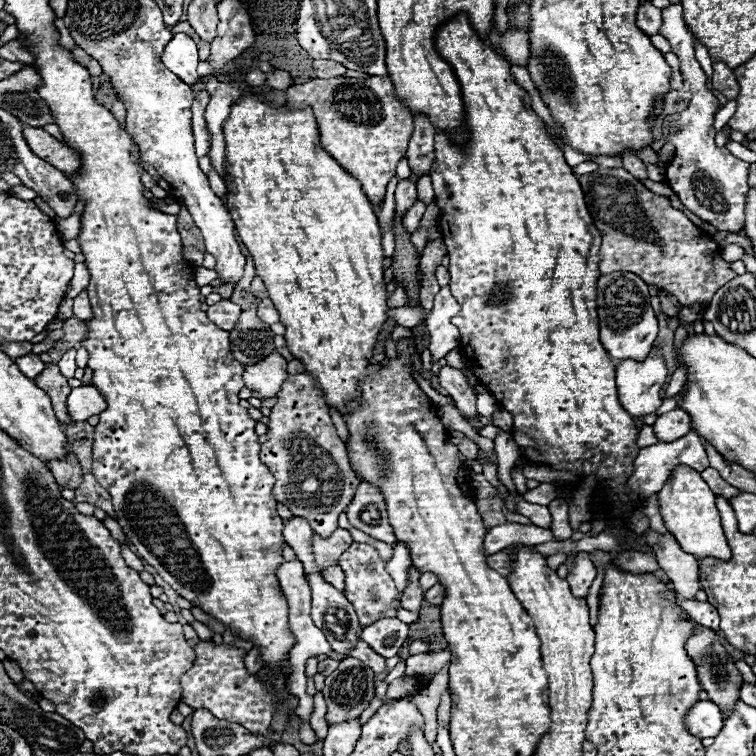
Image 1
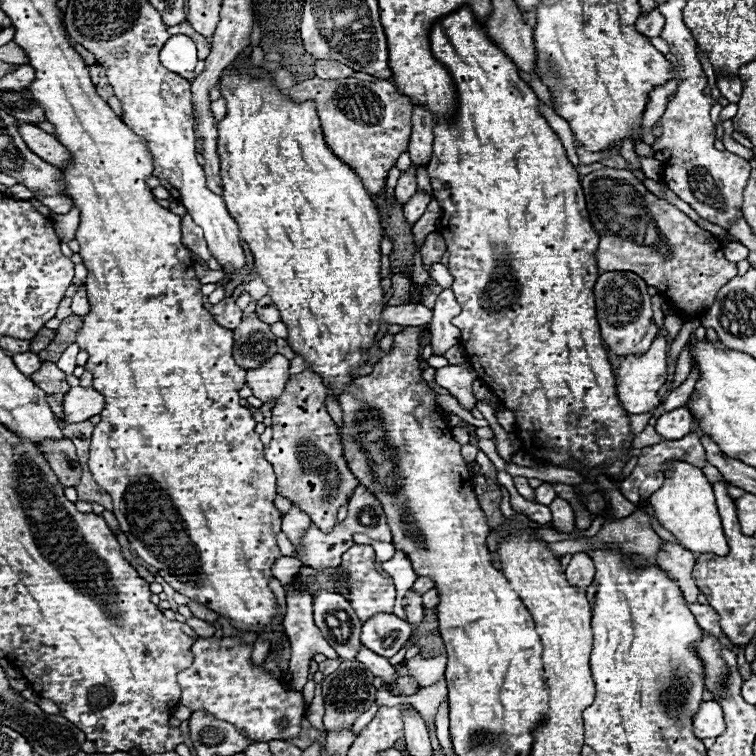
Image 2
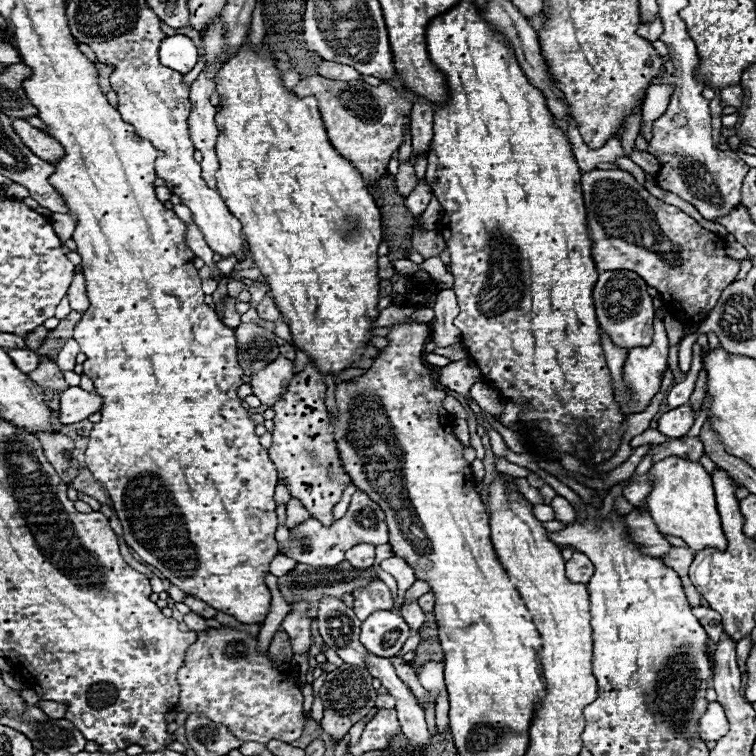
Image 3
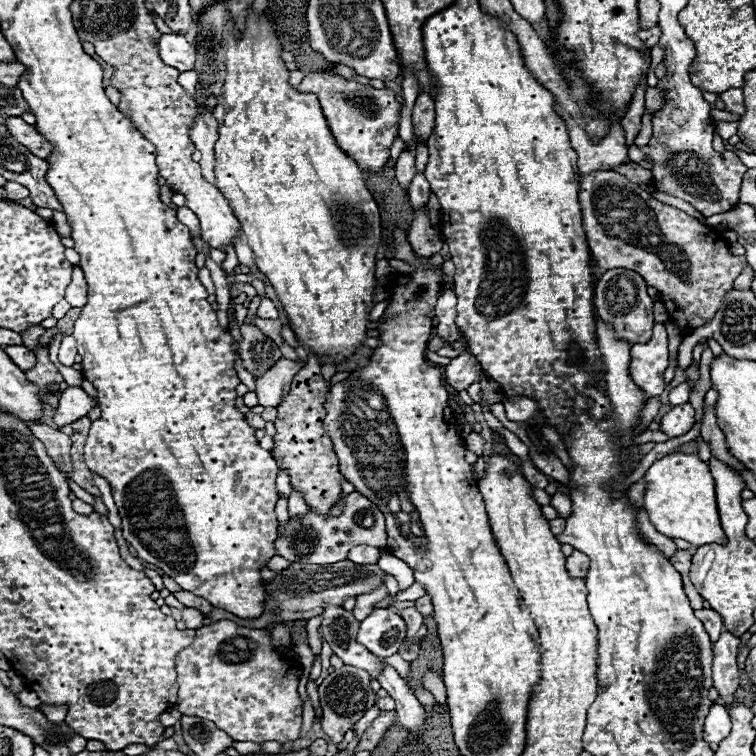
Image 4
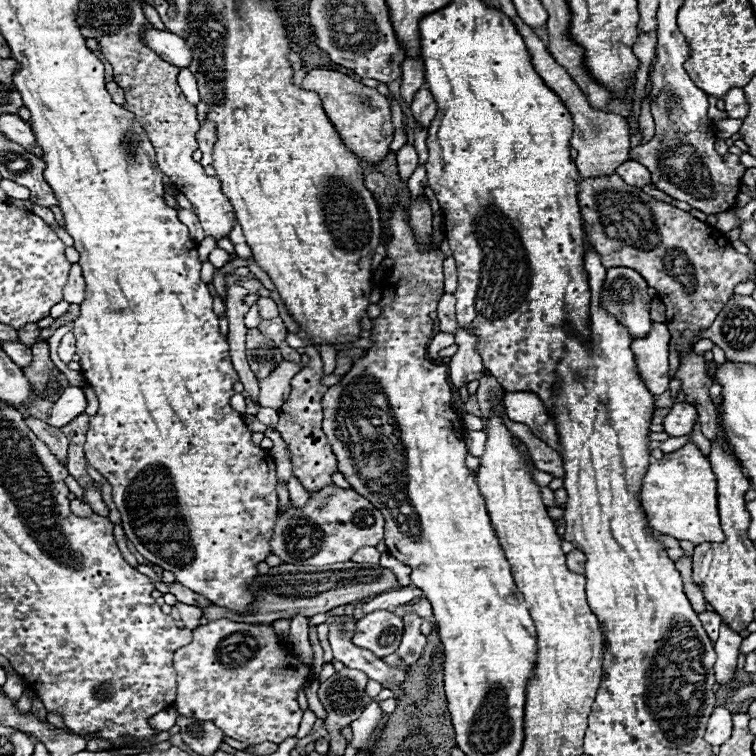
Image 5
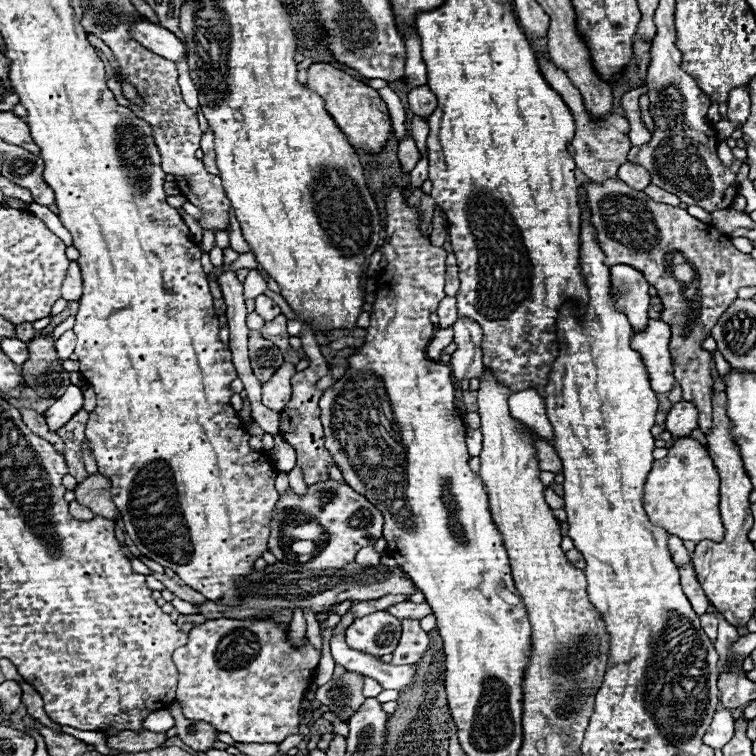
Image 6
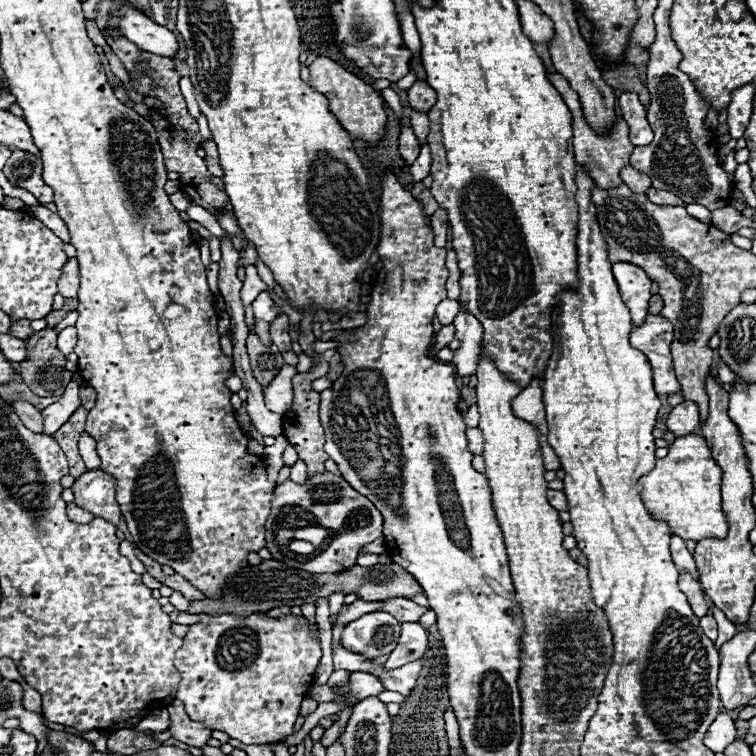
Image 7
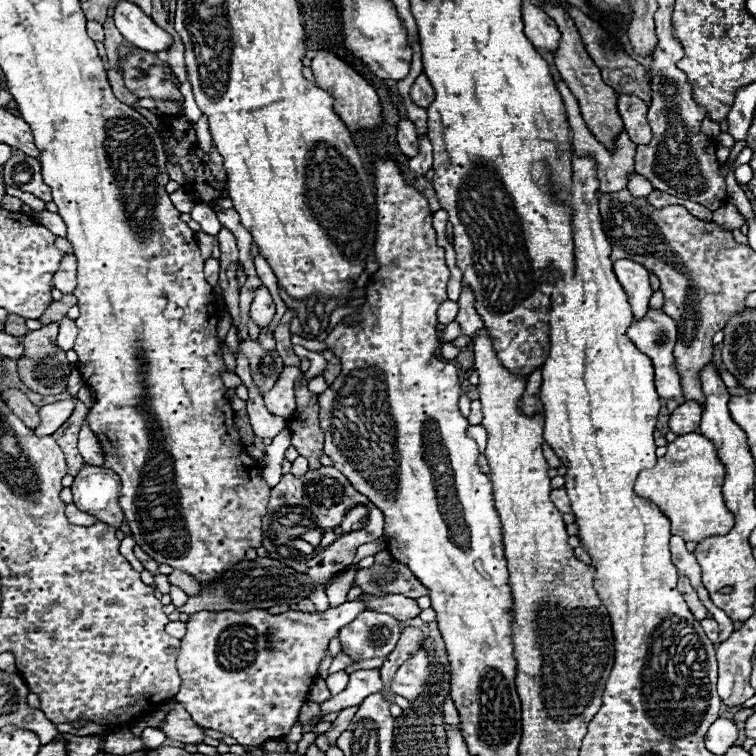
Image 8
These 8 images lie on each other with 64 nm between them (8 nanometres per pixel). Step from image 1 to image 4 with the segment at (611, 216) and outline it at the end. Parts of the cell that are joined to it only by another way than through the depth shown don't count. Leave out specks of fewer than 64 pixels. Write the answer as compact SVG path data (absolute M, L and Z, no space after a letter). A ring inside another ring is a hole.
M614 170L582 176L580 206L596 266L604 272L612 268L638 272L648 286L660 292L670 320L680 328L694 330L706 324L718 310L722 296L732 288L736 276L746 266L744 256L732 256L728 252L728 242L722 234L700 224L686 212L658 202L638 184ZM732 260L736 262L734 270Z

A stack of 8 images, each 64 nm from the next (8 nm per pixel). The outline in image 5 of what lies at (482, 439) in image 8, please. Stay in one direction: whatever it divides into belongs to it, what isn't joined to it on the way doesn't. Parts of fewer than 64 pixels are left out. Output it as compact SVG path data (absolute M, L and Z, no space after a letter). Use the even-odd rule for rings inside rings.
M482 430L466 432L466 446L468 446L470 454L480 458L484 454L484 444L486 444L486 432L482 432Z

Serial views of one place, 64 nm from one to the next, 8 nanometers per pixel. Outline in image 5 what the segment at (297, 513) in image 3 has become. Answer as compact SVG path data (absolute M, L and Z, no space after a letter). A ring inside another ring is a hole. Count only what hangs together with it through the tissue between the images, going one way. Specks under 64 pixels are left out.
M294 476L288 480L288 490L290 490L290 502L294 508L302 508L308 502L308 494L302 488L302 484L298 484L298 480L294 480Z

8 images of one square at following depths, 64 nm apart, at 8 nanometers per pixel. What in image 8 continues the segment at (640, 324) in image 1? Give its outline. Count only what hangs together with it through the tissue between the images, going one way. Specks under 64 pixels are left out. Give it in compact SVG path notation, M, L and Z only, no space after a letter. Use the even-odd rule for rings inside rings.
M618 260L614 262L614 274L628 296L634 320L642 318L648 312L648 300L652 296L648 270L632 260Z

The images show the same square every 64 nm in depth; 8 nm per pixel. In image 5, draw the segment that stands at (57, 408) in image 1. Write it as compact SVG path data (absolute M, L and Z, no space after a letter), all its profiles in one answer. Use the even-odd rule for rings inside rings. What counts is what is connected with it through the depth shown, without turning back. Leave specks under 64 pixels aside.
M36 342L32 346L32 354L34 354L34 360L28 368L24 368L24 376L30 380L36 396L48 402L56 402L58 396L62 396L64 388L68 388L68 380L52 364L48 356L48 342Z

